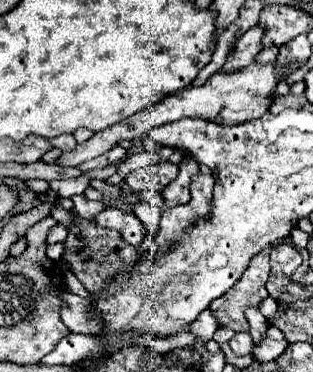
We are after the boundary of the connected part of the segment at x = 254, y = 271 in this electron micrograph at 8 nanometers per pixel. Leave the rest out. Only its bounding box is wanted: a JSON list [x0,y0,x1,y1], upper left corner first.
[212,251,270,331]

